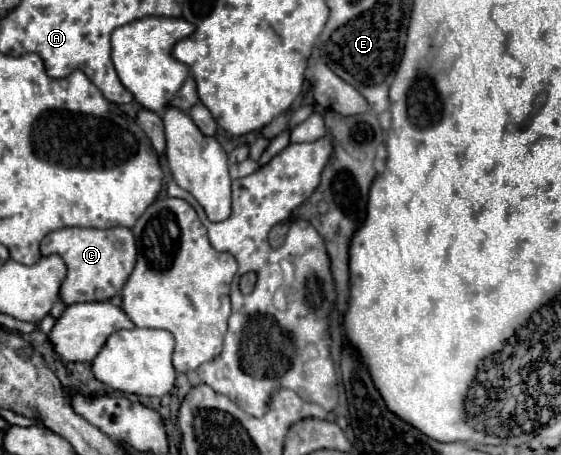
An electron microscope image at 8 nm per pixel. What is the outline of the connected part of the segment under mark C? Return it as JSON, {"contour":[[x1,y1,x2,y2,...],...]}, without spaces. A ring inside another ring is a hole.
{"contour":[[62,228,44,236,40,246,42,256,58,254,68,266,68,276,60,288,64,304,74,302,102,302,116,296,128,280,136,264,136,242,130,228]]}

